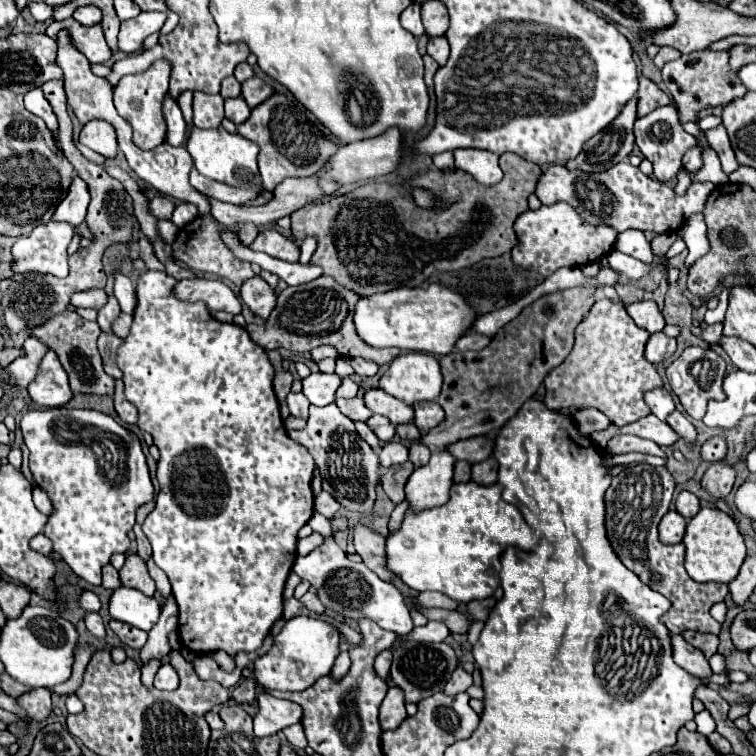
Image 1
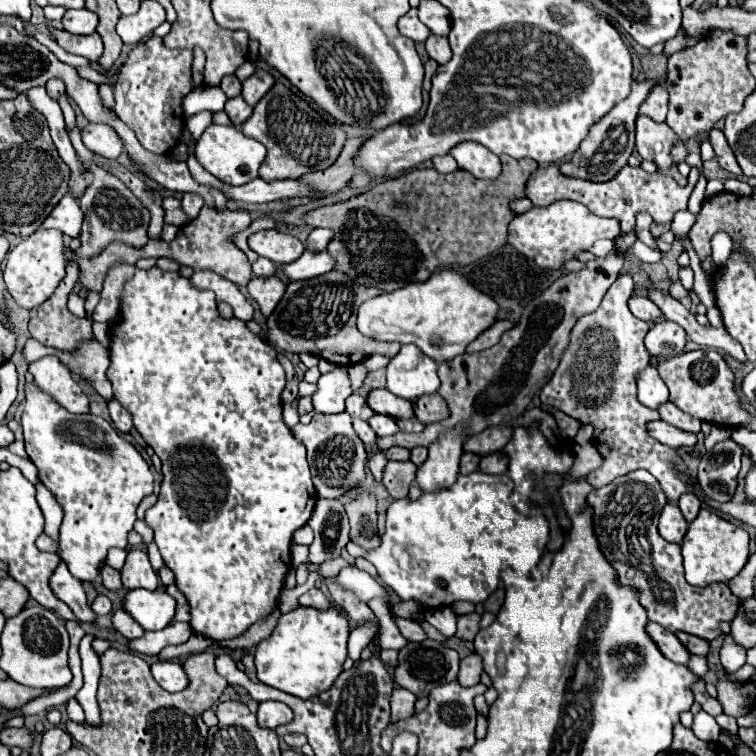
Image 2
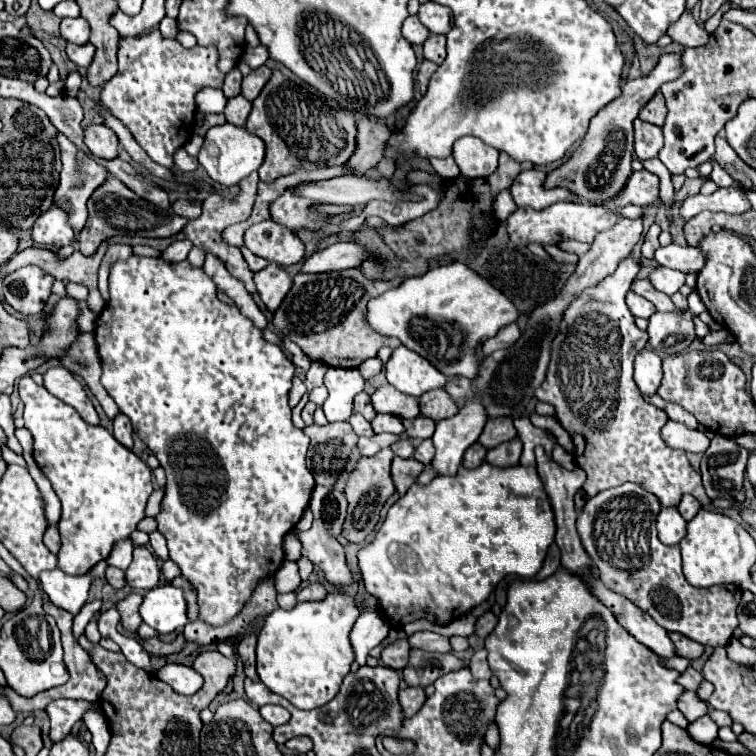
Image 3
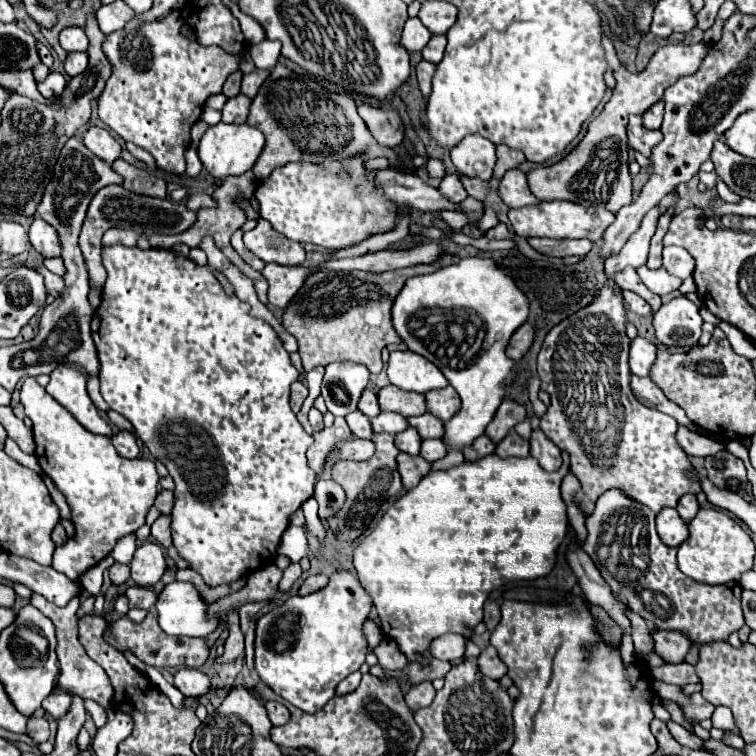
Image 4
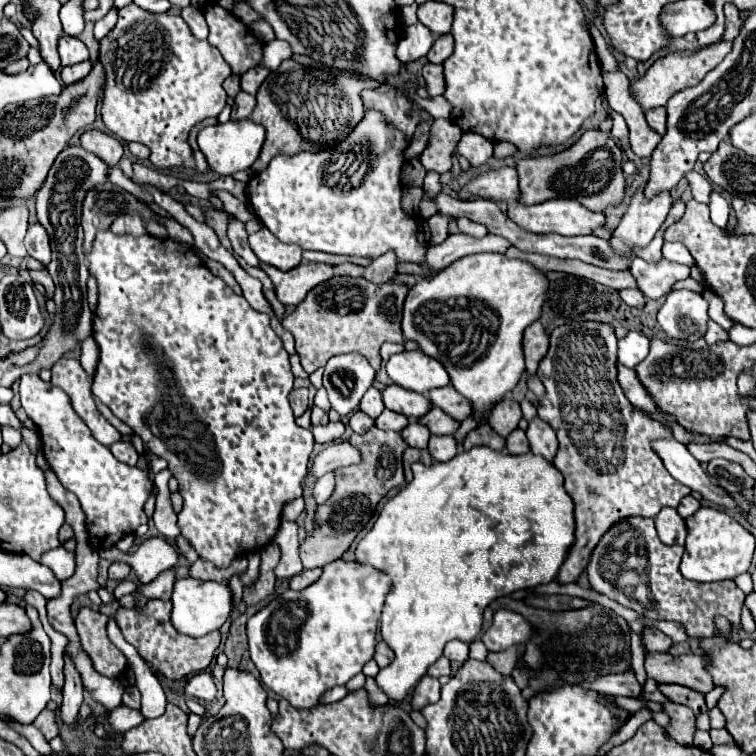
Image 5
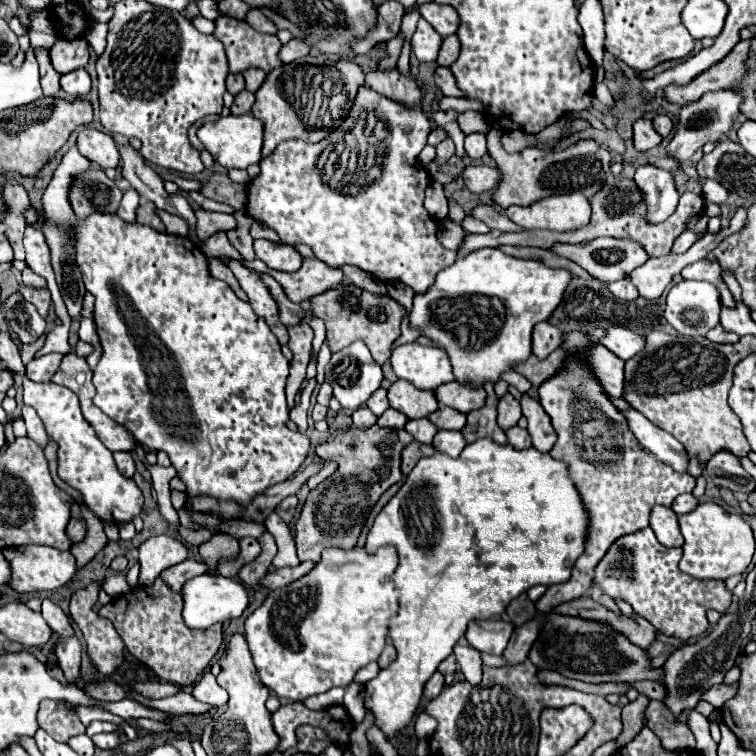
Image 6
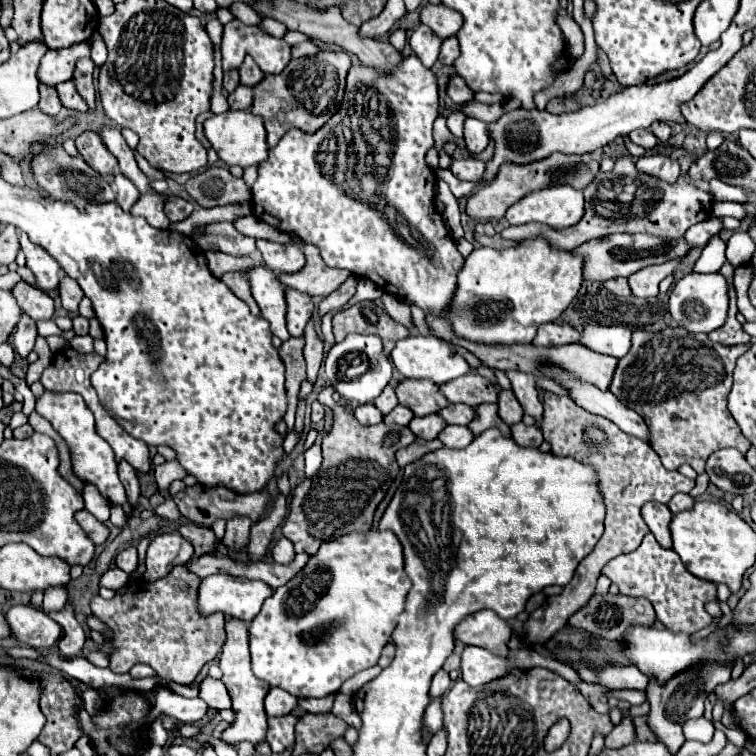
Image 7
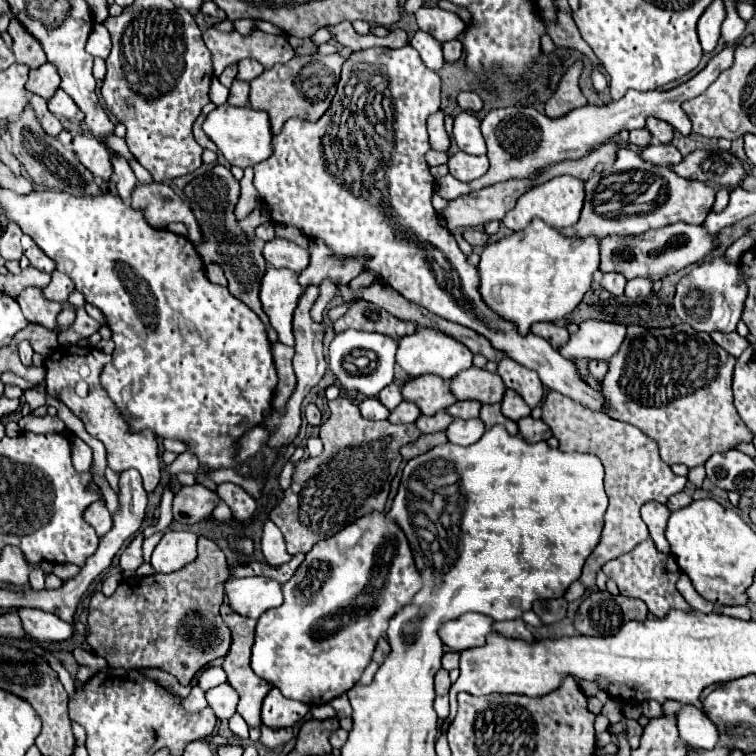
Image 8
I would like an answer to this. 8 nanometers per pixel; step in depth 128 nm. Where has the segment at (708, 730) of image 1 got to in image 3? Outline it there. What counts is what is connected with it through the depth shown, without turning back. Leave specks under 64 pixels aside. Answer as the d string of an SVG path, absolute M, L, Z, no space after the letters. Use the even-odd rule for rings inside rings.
M702 716L688 726L688 732L702 744L712 744L718 738L718 726L710 720L710 716Z

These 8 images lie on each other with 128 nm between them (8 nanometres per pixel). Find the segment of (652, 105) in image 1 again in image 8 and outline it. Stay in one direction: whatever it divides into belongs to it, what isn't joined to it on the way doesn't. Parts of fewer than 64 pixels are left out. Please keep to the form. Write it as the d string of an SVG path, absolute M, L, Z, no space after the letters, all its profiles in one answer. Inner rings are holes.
M652 116L646 120L646 128L650 130L654 142L660 142L660 144L668 144L672 140L672 136L674 136L674 128L668 122L652 118Z

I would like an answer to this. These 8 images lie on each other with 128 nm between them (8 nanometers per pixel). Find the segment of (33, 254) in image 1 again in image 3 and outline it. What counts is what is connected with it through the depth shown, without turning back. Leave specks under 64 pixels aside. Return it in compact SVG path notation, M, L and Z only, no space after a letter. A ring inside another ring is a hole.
M24 266L4 278L4 300L22 316L40 314L52 294L52 282L54 278L38 266Z

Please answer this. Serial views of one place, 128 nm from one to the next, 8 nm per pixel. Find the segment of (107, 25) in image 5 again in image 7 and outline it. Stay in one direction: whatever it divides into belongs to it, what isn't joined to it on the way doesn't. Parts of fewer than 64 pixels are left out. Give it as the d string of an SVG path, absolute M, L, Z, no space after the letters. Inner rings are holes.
M94 32L90 46L92 46L90 58L92 58L94 64L100 68L100 66L106 62L106 44L104 44L104 40L102 40L102 36L100 36L98 32Z

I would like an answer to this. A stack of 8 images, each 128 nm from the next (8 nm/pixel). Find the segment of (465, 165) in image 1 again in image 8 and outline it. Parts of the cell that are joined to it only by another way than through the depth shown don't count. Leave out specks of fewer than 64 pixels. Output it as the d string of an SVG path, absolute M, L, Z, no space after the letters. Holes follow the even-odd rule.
M460 112L454 118L452 138L458 144L458 148L466 154L486 154L486 144L480 132L480 120L470 112Z

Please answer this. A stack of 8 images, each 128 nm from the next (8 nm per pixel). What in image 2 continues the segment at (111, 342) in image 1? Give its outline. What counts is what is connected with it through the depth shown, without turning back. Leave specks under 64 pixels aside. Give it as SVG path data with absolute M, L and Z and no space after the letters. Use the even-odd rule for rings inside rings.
M94 322L92 324L92 330L94 330L94 336L100 344L108 346L110 344L110 336L108 336L108 324L102 324L102 322Z

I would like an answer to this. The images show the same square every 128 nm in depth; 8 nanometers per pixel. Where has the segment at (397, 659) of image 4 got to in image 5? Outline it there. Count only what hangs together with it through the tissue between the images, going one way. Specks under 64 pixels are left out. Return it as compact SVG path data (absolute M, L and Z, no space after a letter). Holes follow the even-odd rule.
M380 640L380 642L376 644L376 656L374 656L374 660L378 662L380 668L386 668L386 666L394 660L394 652L390 650L390 646L388 646L384 640Z

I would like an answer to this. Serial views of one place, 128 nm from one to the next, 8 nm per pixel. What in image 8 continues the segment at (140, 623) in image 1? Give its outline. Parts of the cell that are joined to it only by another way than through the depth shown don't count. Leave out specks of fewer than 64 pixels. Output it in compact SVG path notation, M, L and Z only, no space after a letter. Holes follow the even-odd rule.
M266 576L230 578L224 584L224 590L234 612L254 620L266 610L282 604L282 586Z

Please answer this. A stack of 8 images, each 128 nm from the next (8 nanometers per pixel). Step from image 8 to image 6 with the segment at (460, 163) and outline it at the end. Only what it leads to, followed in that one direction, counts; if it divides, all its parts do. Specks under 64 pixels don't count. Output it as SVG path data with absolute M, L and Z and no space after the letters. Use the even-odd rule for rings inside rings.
M484 164L466 166L462 170L462 180L464 180L466 188L472 194L482 194L482 192L490 192L490 190L494 190L498 186L500 172L496 168L484 166Z

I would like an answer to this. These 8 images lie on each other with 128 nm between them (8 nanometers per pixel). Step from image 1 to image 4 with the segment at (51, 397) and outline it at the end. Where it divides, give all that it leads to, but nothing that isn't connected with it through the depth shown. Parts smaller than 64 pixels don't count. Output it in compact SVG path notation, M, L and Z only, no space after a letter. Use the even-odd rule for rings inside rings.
M68 364L56 366L50 374L50 384L46 386L48 394L54 396L62 406L66 406L74 418L92 434L112 436L110 424L98 414L86 392L86 376Z

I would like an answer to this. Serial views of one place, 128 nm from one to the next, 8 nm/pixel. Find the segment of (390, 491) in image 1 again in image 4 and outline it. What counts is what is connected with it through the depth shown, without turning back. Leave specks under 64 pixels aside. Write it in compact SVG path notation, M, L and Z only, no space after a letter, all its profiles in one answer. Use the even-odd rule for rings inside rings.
M406 452L398 454L398 470L402 476L402 484L406 490L414 488L414 484L418 484L422 480L422 476L426 476L430 472L432 464L428 460L424 460L422 456L410 456Z

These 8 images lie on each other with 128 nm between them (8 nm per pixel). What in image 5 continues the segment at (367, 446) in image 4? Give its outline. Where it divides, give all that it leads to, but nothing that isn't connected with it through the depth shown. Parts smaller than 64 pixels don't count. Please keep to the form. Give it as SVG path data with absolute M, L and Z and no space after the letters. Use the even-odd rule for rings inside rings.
M338 440L330 446L326 446L312 462L312 468L310 468L310 476L314 478L320 478L324 476L326 472L332 472L340 466L350 466L350 464L358 464L360 462L360 452L348 444L348 440Z

